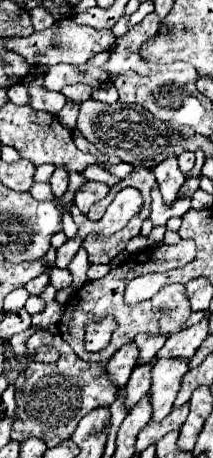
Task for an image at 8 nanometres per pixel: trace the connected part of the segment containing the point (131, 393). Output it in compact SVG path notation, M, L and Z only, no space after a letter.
M151 359L151 363L147 365L137 365L135 371L131 373L129 383L123 387L123 395L127 399L127 409L131 409L139 399L143 399L149 393L151 387L151 365L155 363L155 359Z

